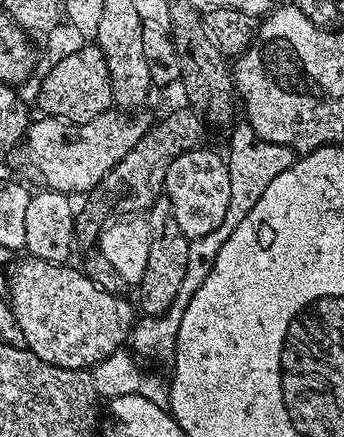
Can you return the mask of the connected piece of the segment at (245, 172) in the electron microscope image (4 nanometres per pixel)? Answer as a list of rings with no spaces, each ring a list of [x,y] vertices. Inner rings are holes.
[[[247,122],[238,123],[231,131],[229,142],[229,152],[227,151],[228,176],[230,177],[230,201],[227,202],[227,214],[223,214],[223,222],[211,230],[211,234],[205,234],[203,238],[191,240],[187,250],[187,274],[183,274],[183,286],[179,286],[179,294],[175,294],[175,302],[167,306],[163,315],[156,317],[155,322],[145,322],[149,324],[134,323],[133,331],[130,332],[127,341],[128,347],[134,356],[142,361],[154,360],[161,364],[172,361],[173,355],[177,353],[177,339],[179,338],[179,322],[183,322],[183,312],[187,310],[187,302],[203,286],[203,278],[211,270],[223,242],[247,218],[251,206],[259,202],[260,195],[271,184],[271,180],[277,178],[283,170],[287,170],[293,164],[295,153],[292,148],[280,146],[279,143],[267,142],[266,139],[259,138],[254,132],[254,128]]]

